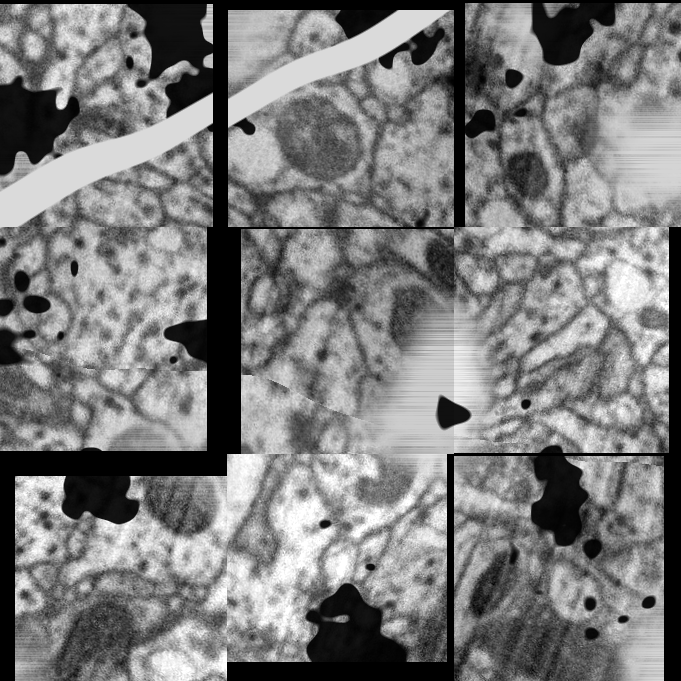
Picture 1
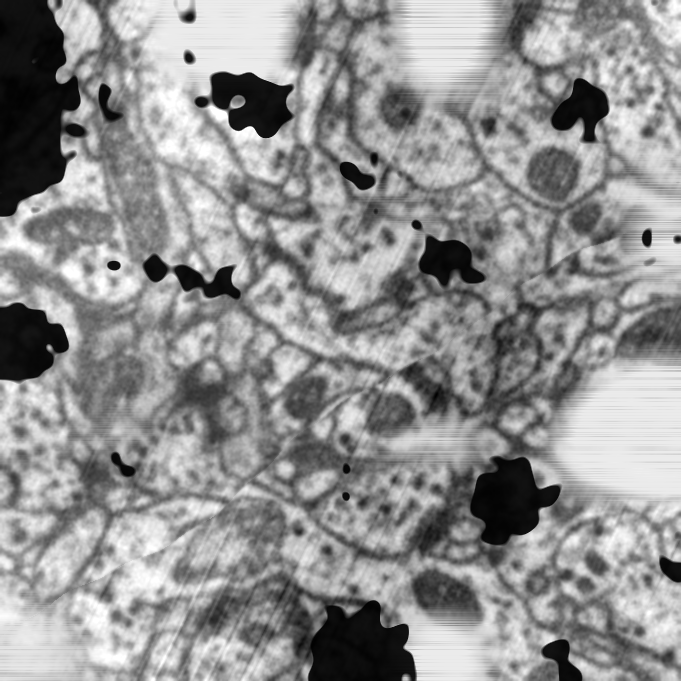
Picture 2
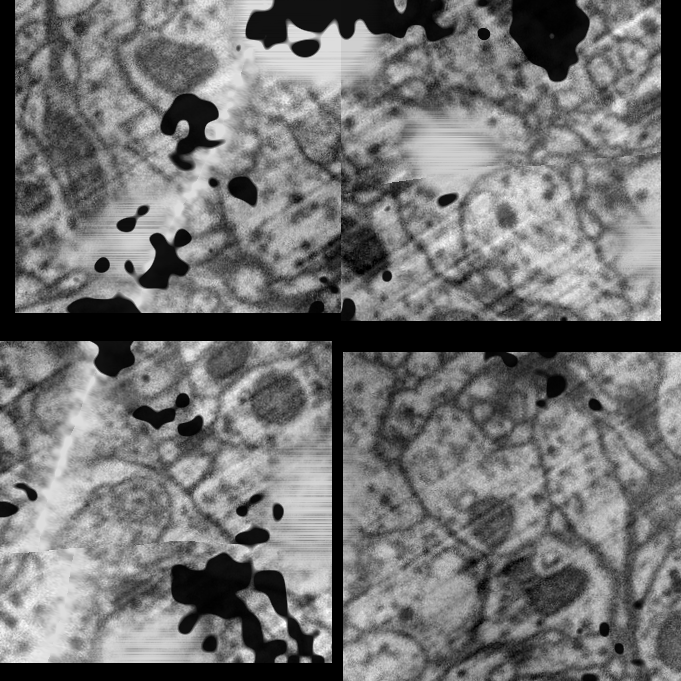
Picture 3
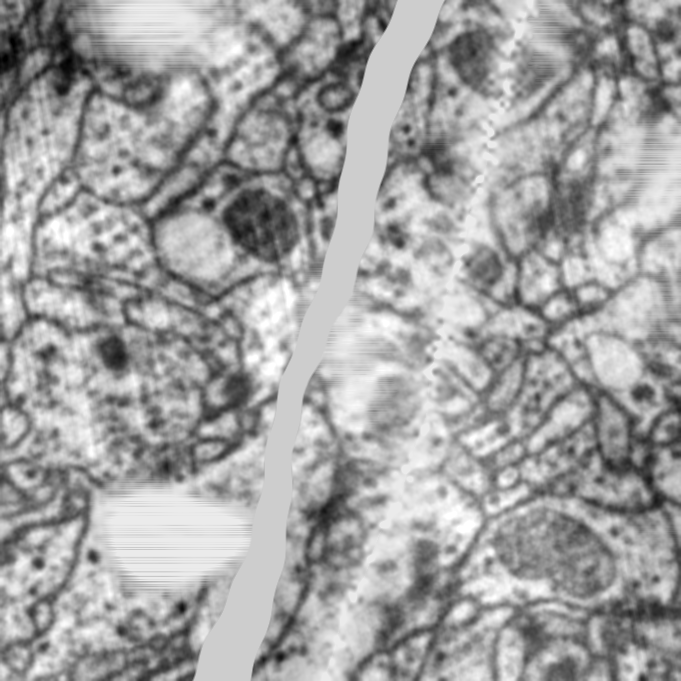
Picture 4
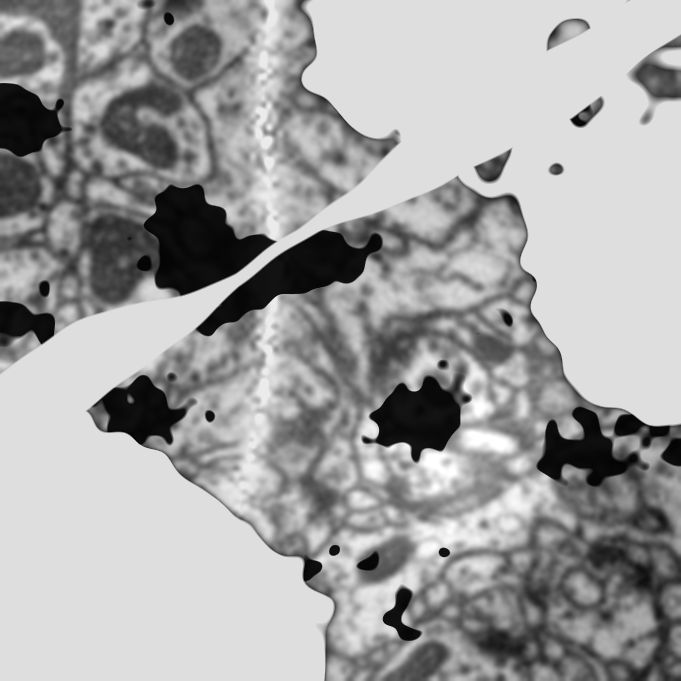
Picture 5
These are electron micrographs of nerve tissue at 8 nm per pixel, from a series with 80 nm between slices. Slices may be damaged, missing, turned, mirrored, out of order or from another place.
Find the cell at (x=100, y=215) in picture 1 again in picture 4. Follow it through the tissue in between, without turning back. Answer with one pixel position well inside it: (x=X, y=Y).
(x=71, y=309)

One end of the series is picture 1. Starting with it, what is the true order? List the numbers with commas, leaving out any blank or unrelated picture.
1, 4, 3, 2, 5

